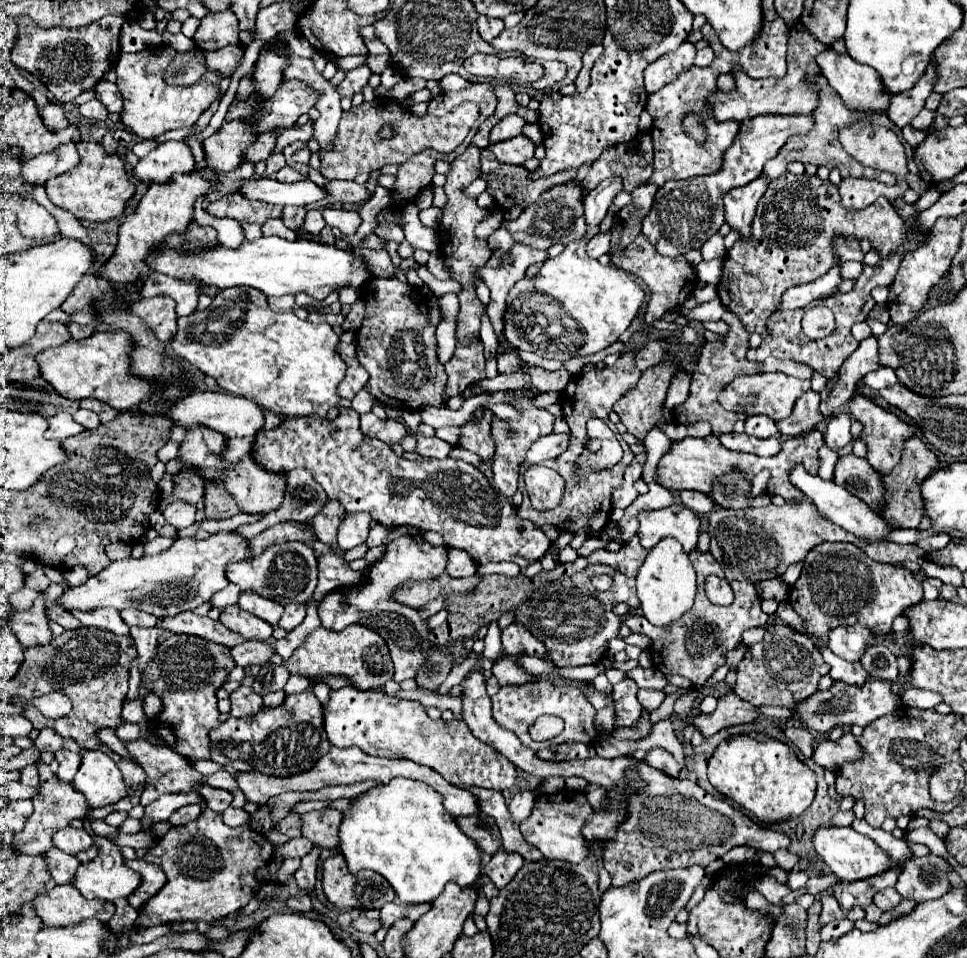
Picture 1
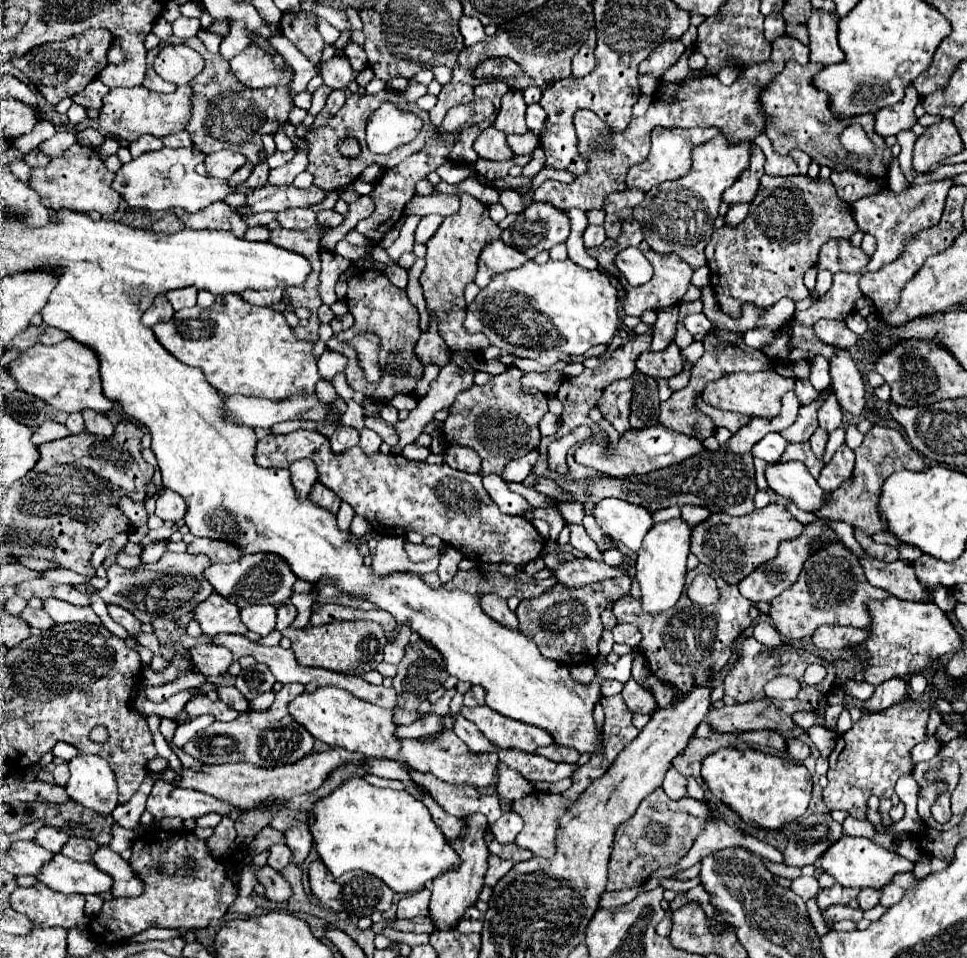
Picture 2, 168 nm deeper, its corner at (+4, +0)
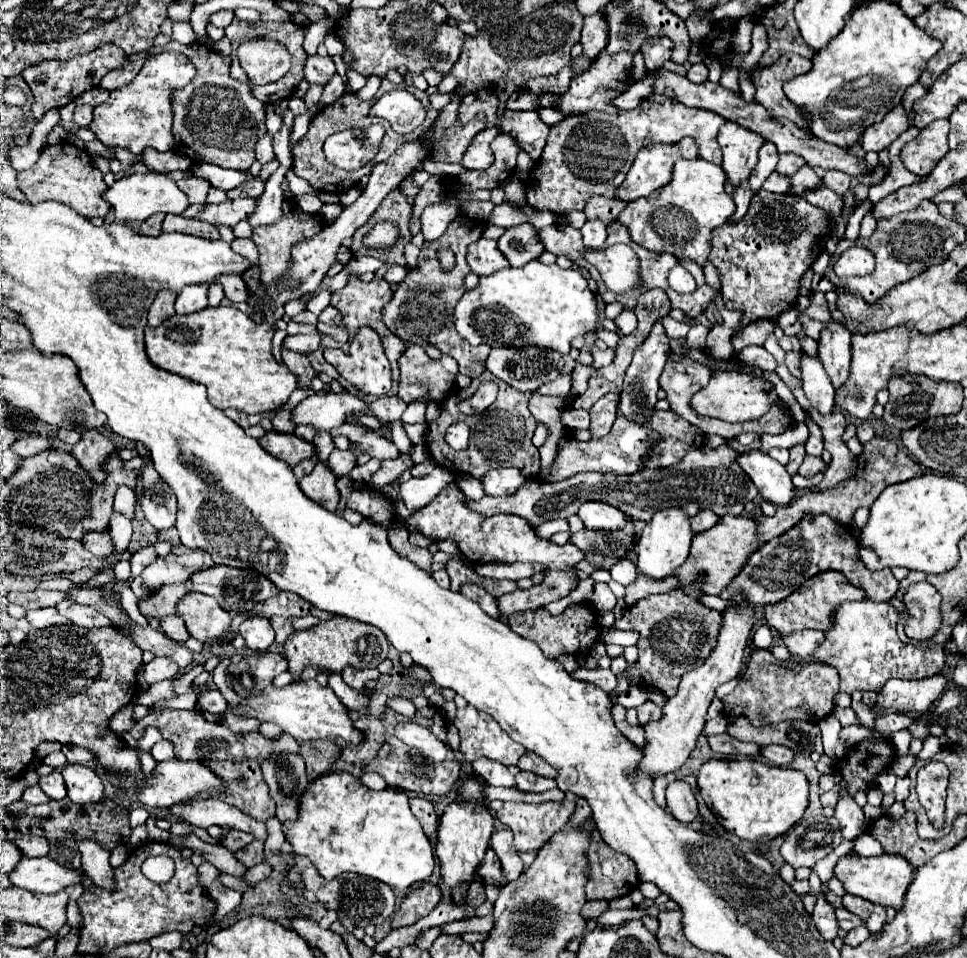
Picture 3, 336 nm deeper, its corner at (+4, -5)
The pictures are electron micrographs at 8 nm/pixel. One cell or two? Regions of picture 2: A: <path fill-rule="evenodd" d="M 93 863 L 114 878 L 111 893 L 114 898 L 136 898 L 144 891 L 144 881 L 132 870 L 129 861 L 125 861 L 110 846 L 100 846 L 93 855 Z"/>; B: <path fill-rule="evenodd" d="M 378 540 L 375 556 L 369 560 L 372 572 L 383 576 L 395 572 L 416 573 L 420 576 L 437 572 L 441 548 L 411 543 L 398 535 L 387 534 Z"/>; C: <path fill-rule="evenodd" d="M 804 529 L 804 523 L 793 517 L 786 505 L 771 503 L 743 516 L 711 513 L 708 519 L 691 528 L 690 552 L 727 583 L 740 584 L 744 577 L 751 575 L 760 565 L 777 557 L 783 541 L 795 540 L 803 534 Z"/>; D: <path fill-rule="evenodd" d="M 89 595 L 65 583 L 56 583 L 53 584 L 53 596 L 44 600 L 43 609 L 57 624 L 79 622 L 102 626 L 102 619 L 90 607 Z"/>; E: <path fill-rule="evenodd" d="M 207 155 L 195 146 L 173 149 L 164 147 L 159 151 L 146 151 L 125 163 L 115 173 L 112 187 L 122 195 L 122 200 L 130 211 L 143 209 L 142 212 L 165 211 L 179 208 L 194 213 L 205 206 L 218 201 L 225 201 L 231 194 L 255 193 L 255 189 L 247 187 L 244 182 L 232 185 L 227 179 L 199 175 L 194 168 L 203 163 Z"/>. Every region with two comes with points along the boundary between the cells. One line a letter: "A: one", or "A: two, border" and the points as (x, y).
A: one
B: two, border (405, 539), (403, 541), (403, 550), (412, 561), (424, 561), (438, 556)
C: one
D: two, border (52, 596), (73, 604), (87, 604), (89, 606)
E: one

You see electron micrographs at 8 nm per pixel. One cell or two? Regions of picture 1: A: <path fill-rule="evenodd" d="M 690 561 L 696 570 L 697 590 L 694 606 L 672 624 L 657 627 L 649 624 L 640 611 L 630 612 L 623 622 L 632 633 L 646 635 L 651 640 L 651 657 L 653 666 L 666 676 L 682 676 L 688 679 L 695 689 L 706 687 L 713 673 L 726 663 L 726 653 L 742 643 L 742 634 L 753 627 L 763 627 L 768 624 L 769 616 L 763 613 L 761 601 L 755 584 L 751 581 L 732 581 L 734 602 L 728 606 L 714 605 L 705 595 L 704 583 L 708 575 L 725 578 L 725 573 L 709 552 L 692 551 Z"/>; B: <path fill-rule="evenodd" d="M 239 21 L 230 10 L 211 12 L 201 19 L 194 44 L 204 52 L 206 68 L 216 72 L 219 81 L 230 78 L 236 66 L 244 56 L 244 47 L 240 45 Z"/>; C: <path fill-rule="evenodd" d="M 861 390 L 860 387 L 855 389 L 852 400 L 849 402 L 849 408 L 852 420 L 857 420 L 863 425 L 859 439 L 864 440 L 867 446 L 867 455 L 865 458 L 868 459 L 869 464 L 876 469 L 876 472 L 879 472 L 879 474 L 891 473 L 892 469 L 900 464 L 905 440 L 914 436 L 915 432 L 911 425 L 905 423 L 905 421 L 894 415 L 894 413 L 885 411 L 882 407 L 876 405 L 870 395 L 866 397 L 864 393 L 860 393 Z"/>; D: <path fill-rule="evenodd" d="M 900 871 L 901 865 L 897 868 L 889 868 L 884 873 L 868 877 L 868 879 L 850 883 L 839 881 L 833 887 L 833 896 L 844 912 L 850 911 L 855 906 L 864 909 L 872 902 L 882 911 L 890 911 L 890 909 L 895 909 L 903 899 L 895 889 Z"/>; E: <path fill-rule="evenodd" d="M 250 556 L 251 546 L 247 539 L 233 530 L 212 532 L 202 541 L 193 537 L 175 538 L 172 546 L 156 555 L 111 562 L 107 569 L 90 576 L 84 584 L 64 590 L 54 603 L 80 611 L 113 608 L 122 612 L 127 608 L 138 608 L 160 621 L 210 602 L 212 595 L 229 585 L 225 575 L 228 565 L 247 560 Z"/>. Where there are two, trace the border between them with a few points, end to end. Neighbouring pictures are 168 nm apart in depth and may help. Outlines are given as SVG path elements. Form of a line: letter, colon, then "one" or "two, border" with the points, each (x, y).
A: one
B: two, border (239, 44), (228, 44), (204, 53)
C: one
D: two, border (894, 887), (887, 886), (882, 888), (872, 897), (873, 901)
E: one

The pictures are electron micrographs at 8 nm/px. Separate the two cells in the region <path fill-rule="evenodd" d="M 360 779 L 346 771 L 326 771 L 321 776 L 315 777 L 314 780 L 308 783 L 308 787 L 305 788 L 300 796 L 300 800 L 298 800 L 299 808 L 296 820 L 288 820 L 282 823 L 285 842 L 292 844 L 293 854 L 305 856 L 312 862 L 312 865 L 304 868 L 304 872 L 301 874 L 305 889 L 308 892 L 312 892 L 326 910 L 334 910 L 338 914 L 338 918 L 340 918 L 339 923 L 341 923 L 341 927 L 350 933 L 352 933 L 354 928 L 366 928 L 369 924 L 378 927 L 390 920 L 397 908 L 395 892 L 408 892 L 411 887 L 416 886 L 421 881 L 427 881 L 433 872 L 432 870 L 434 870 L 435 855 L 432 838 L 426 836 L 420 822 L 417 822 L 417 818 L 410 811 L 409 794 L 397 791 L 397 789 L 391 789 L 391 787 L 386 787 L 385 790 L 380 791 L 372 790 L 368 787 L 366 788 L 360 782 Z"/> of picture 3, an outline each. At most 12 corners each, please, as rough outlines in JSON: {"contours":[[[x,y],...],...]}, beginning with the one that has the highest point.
{"contours":[[[326,771],[282,823],[325,880],[408,892],[434,842],[409,794]],[[313,865],[305,889],[341,927],[381,926],[396,911],[395,891],[354,873],[325,880]]]}

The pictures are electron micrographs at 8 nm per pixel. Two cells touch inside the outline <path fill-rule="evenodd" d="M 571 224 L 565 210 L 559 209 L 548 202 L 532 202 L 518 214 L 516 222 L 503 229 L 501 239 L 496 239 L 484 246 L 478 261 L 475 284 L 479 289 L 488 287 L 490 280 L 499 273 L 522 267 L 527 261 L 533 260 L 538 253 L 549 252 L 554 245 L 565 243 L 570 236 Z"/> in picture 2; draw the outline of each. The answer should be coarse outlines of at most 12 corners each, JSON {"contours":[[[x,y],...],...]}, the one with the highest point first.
{"contours":[[[532,202],[501,240],[533,260],[565,243],[570,218]],[[496,239],[480,253],[475,284],[522,267],[529,258]]]}

